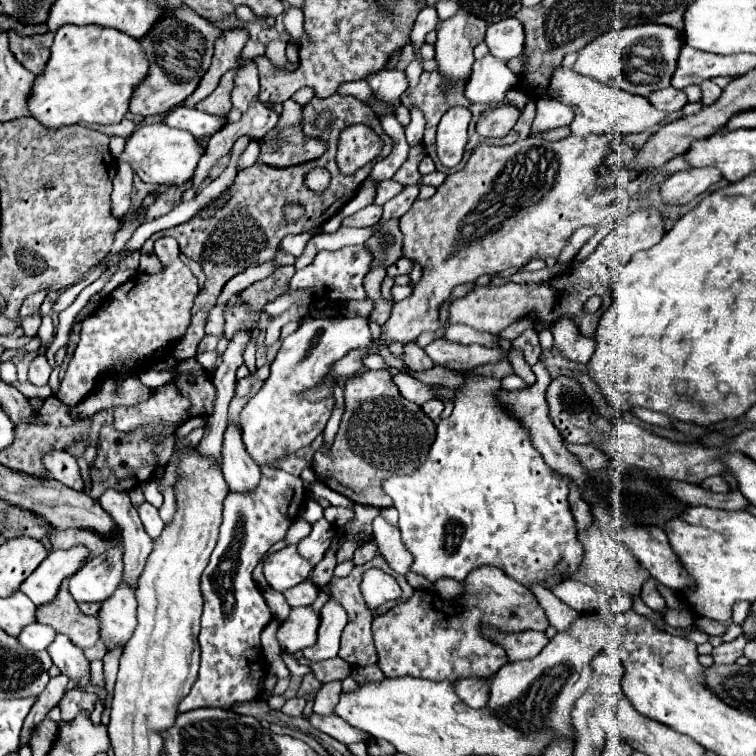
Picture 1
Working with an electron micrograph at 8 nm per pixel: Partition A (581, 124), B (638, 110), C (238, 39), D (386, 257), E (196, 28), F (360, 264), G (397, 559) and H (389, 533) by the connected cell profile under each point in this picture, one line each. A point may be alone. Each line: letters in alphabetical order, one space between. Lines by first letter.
A B
C
D
E
F
G H

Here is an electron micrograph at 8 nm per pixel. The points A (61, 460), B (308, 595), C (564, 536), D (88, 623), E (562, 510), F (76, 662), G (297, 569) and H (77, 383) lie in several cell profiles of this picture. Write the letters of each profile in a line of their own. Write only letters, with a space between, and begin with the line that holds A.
A
B
C E
D
F
G
H

